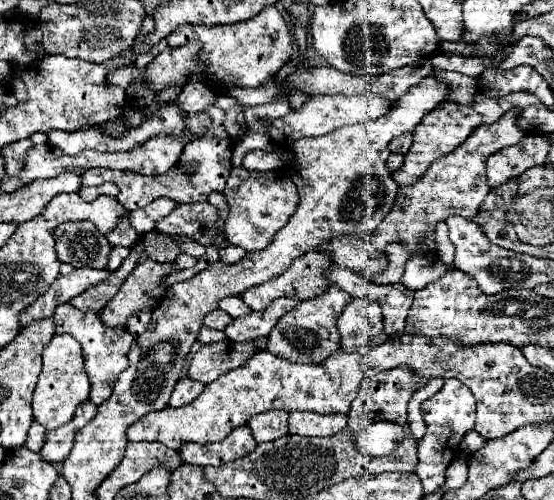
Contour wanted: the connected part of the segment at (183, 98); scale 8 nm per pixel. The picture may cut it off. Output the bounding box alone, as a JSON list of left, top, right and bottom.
[176,83,214,113]

